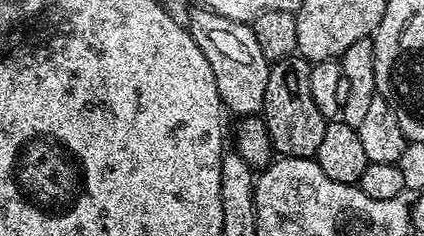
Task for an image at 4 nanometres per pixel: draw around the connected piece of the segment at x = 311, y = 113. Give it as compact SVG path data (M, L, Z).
M291 55L275 60L270 67L268 87L264 87L261 118L266 122L270 144L275 154L283 157L309 157L317 154L324 140L328 119L312 100L308 75L311 62L301 55Z

